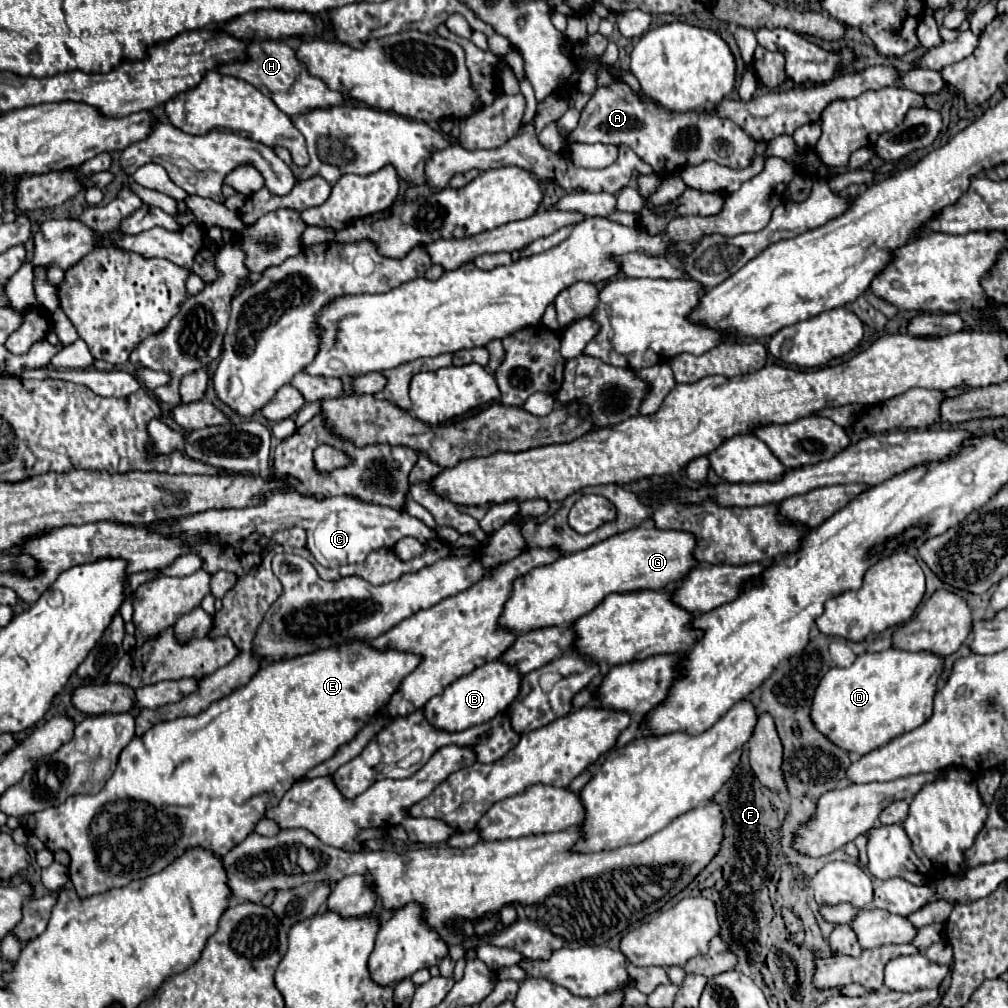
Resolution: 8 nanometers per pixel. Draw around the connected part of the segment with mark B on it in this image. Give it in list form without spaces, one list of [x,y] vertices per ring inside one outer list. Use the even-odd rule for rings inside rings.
[[[488,662],[474,672],[452,682],[442,694],[430,698],[424,704],[424,718],[438,730],[456,732],[466,730],[470,726],[478,726],[482,722],[492,720],[496,714],[504,712],[508,702],[516,698],[516,690],[520,690],[520,674],[512,670],[512,666],[504,666],[502,662]]]

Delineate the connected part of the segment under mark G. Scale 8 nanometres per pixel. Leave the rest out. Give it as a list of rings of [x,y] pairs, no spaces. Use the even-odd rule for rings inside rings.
[[[630,528],[626,532],[614,534],[598,544],[592,544],[586,550],[572,552],[560,556],[556,562],[538,566],[524,576],[518,576],[512,582],[512,594],[504,604],[504,610],[498,618],[498,626],[506,628],[514,634],[548,628],[548,626],[568,626],[572,618],[580,618],[580,614],[588,614],[596,602],[602,602],[608,594],[630,594],[640,590],[664,590],[672,586],[672,582],[680,582],[690,568],[698,562],[688,558],[692,554],[692,534],[676,532],[676,530],[656,530],[656,528]]]

